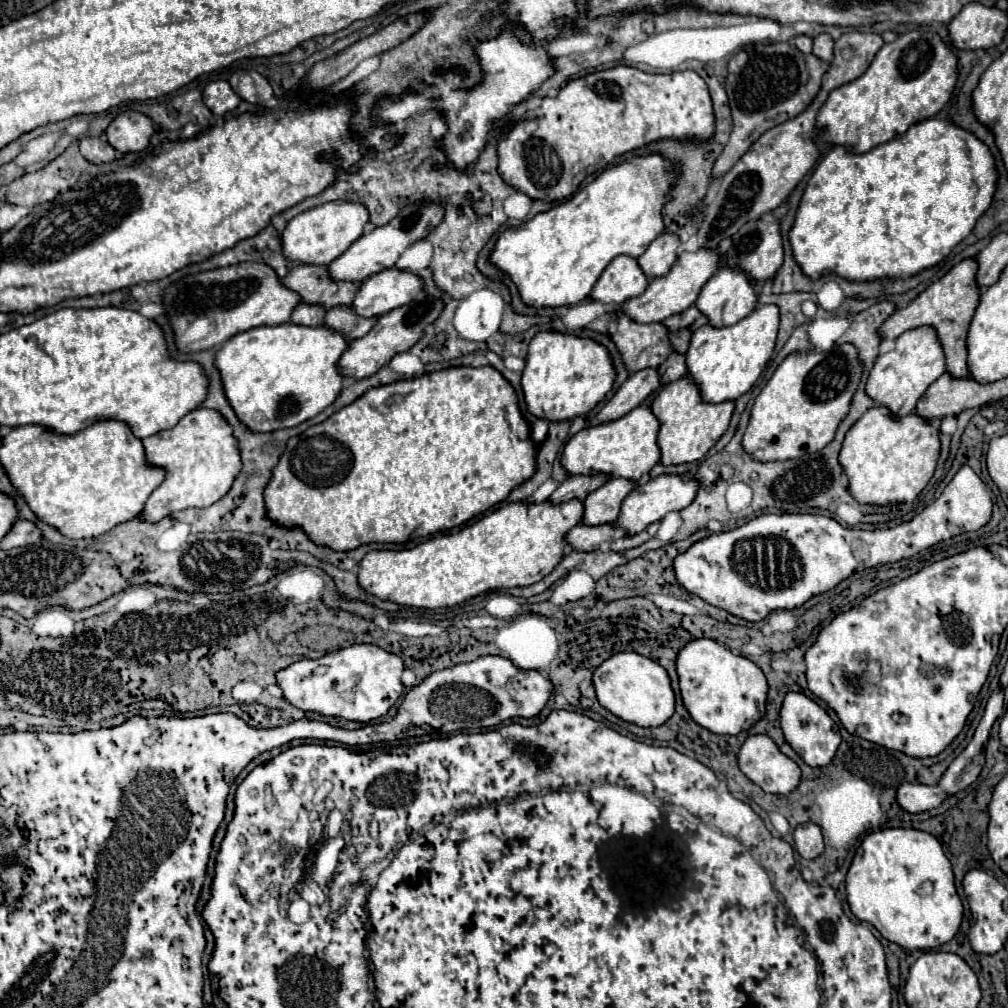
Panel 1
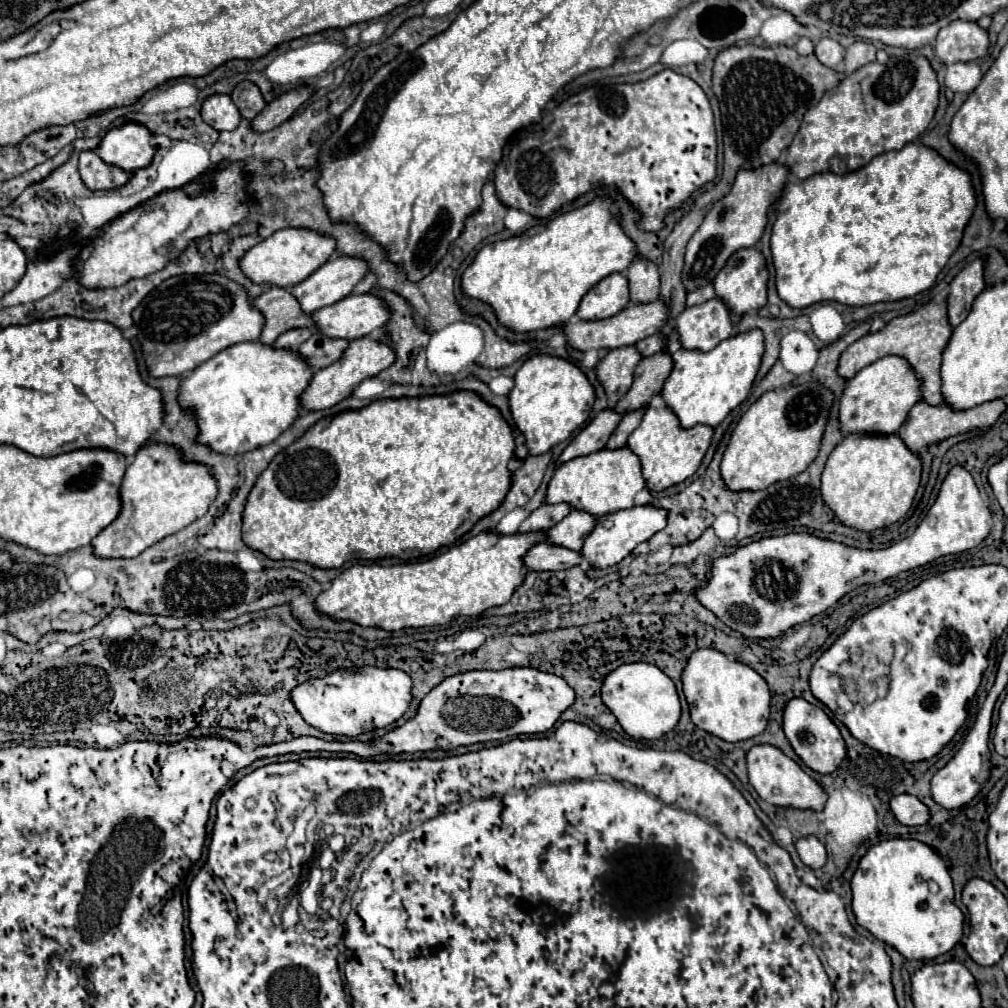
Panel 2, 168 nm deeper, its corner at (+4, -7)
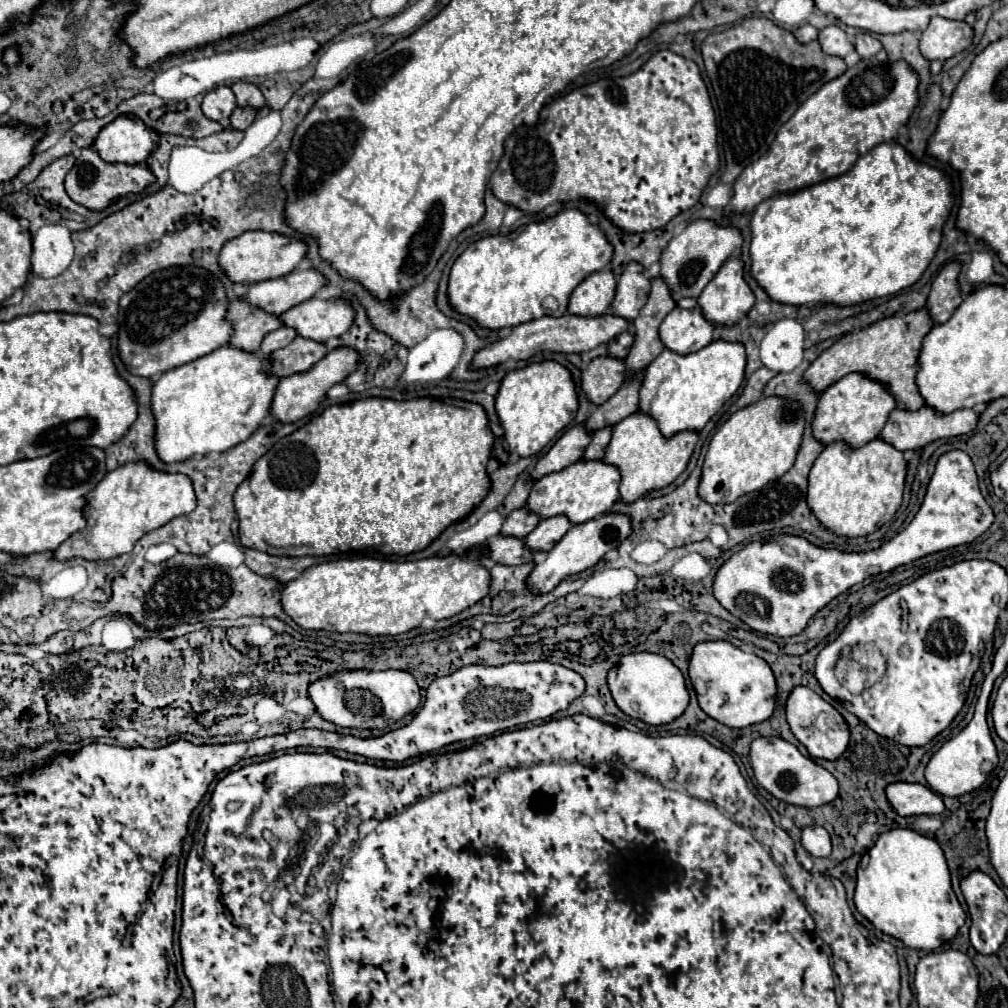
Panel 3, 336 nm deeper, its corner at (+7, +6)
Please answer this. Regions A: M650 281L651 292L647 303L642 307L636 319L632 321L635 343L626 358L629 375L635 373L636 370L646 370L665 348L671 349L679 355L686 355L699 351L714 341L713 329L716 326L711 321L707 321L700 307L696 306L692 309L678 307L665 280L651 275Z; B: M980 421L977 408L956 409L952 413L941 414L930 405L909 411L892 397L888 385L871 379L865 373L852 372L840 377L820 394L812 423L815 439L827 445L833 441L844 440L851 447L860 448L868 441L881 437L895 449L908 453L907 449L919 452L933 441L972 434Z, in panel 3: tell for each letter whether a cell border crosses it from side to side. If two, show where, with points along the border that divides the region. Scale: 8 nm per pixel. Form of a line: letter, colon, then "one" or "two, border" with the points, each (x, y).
A: two, border (676, 306), (662, 319), (658, 329), (660, 340), (666, 347)
B: two, border (897, 403), (888, 414), (879, 436)

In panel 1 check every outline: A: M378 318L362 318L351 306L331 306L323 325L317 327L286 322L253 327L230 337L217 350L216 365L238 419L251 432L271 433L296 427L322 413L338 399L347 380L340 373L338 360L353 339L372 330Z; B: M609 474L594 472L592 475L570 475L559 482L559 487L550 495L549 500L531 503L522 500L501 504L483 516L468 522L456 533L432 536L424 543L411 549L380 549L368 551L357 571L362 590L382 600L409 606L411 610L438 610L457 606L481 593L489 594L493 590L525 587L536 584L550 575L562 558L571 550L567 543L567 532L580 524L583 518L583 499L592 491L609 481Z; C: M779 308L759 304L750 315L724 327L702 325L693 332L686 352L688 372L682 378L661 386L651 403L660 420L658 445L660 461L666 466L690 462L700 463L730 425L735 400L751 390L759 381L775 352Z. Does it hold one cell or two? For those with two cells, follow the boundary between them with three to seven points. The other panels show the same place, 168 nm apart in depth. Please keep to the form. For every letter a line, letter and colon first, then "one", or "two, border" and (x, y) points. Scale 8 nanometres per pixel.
A: two, border (322, 325), (329, 326), (351, 341)
B: two, border (549, 500), (557, 503), (568, 501), (573, 497), (582, 500)
C: two, border (688, 372), (699, 386), (701, 396), (707, 402), (719, 402), (727, 399), (734, 400)

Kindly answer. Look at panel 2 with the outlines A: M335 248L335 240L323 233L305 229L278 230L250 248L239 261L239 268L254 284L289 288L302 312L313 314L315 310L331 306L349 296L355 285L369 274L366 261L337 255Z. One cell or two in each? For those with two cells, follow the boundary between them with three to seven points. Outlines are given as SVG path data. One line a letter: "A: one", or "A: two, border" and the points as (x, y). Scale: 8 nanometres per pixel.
A: two, border (335, 254), (312, 273), (289, 288)

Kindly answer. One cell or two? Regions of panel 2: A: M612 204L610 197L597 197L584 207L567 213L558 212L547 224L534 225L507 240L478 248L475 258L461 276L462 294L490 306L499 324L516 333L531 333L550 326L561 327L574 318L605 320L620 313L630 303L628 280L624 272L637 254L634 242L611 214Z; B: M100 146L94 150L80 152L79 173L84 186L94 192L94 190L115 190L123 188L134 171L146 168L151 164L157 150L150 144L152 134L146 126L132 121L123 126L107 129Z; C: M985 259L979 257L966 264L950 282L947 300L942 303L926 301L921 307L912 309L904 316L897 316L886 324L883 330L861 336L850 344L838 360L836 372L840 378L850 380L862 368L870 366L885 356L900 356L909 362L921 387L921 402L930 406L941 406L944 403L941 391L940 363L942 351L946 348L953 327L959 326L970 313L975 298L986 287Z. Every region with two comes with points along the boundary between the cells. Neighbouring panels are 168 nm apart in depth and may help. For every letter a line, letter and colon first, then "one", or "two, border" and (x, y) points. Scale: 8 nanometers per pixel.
A: two, border (623, 273), (610, 273), (600, 279), (581, 298), (574, 312), (575, 317)
B: two, border (97, 149), (97, 153), (107, 163), (120, 167), (131, 174)
C: two, border (946, 300), (947, 318), (953, 326)

